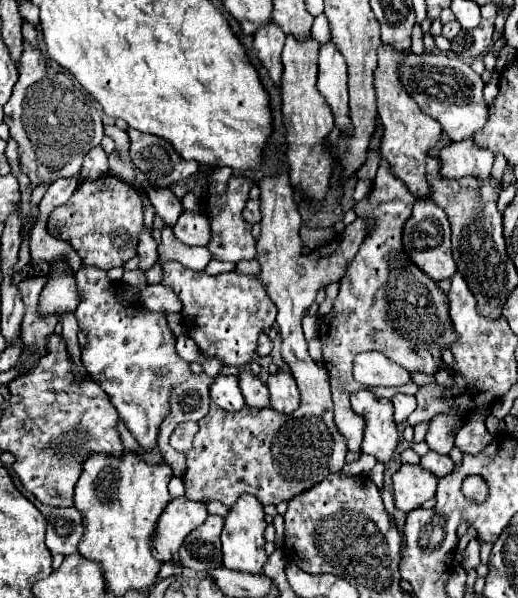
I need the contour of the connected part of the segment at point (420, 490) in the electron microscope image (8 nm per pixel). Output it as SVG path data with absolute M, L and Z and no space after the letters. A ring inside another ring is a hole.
M401 466L393 476L393 502L401 512L421 508L423 502L431 500L437 490L437 480L431 472L423 472L419 466Z

